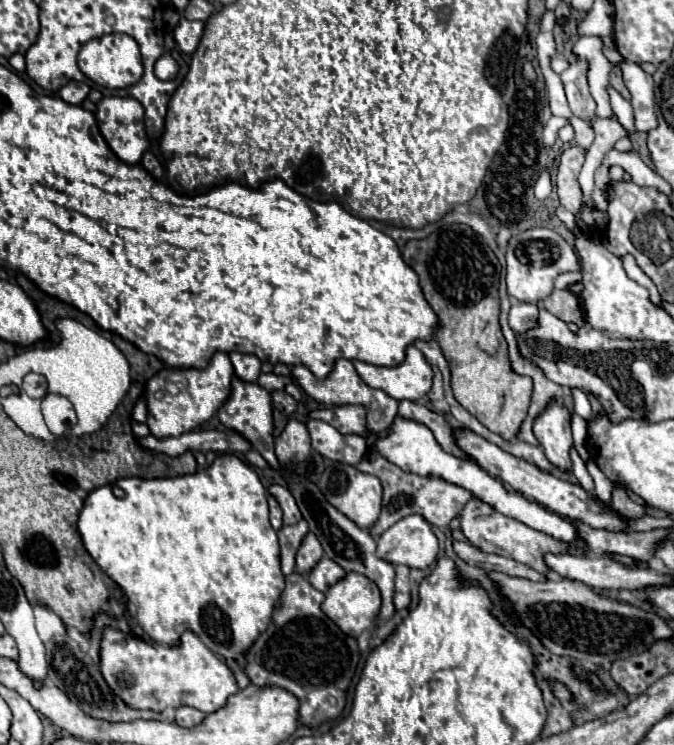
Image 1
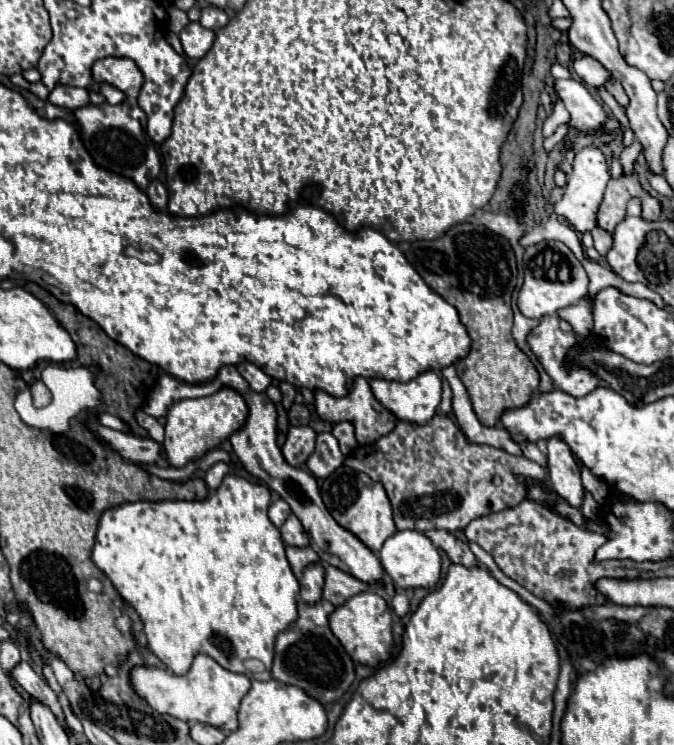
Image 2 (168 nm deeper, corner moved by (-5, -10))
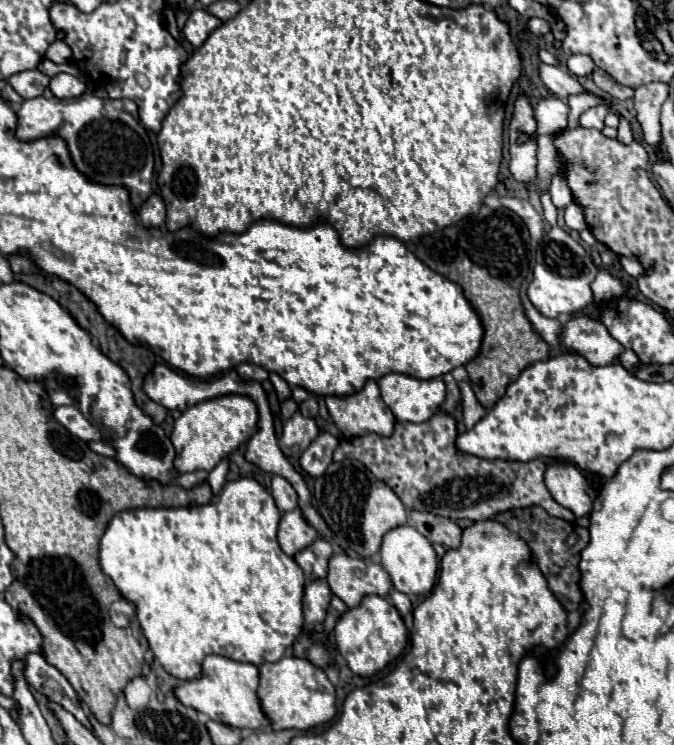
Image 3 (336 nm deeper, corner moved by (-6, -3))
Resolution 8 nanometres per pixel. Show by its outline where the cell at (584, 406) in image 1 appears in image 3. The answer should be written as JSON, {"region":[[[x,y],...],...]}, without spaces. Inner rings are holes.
{"region":[[[572,317],[560,331],[564,351],[580,353],[590,365],[610,365],[624,347],[608,333],[608,329],[590,317]]]}

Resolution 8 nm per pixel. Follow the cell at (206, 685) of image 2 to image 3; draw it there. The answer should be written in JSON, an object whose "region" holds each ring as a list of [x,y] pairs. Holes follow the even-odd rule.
{"region":[[[206,655],[202,661],[202,675],[198,679],[190,679],[180,683],[174,693],[176,699],[182,705],[188,705],[204,715],[208,715],[214,721],[220,721],[230,727],[248,727],[258,729],[262,725],[268,725],[268,719],[264,717],[260,709],[260,701],[256,697],[258,687],[258,667],[252,663],[240,663],[232,661],[228,657],[220,655]]]}

